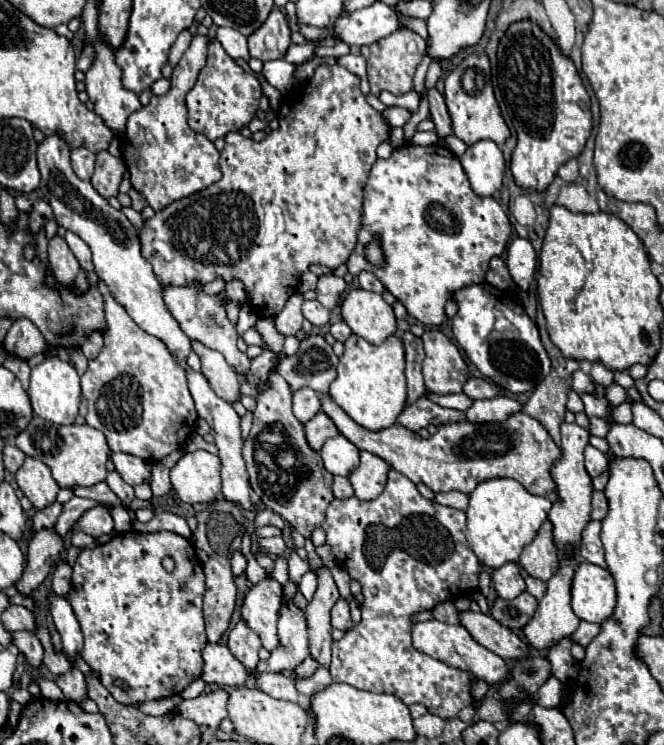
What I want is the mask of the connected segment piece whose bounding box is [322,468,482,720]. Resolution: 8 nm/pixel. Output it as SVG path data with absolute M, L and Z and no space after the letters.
M390 468L388 484L376 500L362 502L356 496L346 500L334 498L328 506L326 522L322 524L322 528L326 530L328 546L332 548L336 560L362 586L364 594L364 602L360 604L362 610L360 622L350 632L346 632L342 640L334 642L330 664L332 680L368 692L394 694L406 706L414 702L424 704L430 714L446 720L454 718L462 708L470 706L472 704L470 686L474 682L474 676L470 672L450 668L444 662L418 652L412 646L410 638L414 626L412 622L414 612L432 610L440 602L456 600L460 596L472 596L478 590L478 576L482 566L476 554L470 550L464 536L466 514L462 510L454 510L438 502L426 500L418 492L414 482L410 482L406 476Z

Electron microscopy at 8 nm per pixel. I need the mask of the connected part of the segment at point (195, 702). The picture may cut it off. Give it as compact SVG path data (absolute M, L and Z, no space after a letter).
M214 690L210 694L200 694L198 698L192 700L182 700L176 706L176 712L184 718L194 720L196 724L218 728L220 722L228 716L226 704L228 704L228 692Z

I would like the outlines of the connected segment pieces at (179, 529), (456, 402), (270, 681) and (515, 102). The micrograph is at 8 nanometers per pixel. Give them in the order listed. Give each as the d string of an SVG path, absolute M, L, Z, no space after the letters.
M158 512L150 522L142 524L138 520L132 522L132 528L138 530L138 532L160 532L160 530L170 530L170 532L176 532L184 538L190 538L190 530L188 530L188 524L182 516L174 514L174 512Z
M426 394L430 400L434 400L436 404L444 406L444 408L456 408L456 410L468 410L472 406L472 398L468 398L466 394L448 394L448 396L440 396L440 394Z
M260 674L260 676L256 676L256 680L260 684L260 690L270 694L272 698L298 702L298 690L296 690L292 678L286 678L282 674Z
M530 20L512 24L500 40L498 84L506 112L518 132L518 144L510 162L514 182L524 190L544 192L558 168L566 160L578 156L590 138L590 96L582 86L572 60L566 58L542 28Z

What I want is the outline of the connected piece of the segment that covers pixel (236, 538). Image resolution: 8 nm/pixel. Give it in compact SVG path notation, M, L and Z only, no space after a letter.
M224 498L212 502L206 512L196 514L198 518L198 530L190 538L194 546L206 550L208 562L204 564L206 574L206 594L204 594L204 620L206 620L206 636L208 642L218 642L222 634L228 630L232 612L236 608L236 584L234 576L230 572L230 558L236 550L240 550L242 536L244 536L244 516L238 506L232 502L226 502Z

